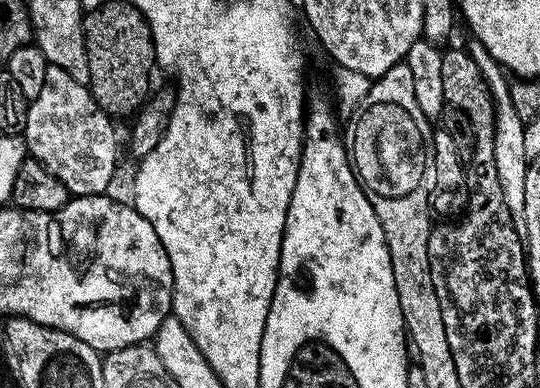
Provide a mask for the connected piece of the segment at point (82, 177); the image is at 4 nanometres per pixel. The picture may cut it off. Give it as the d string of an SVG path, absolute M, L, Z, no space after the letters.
M49 66L45 70L38 96L28 103L26 126L23 128L24 147L28 155L49 170L65 186L70 195L104 195L115 174L117 164L117 138L114 121L92 98L90 89L75 78L72 71Z

